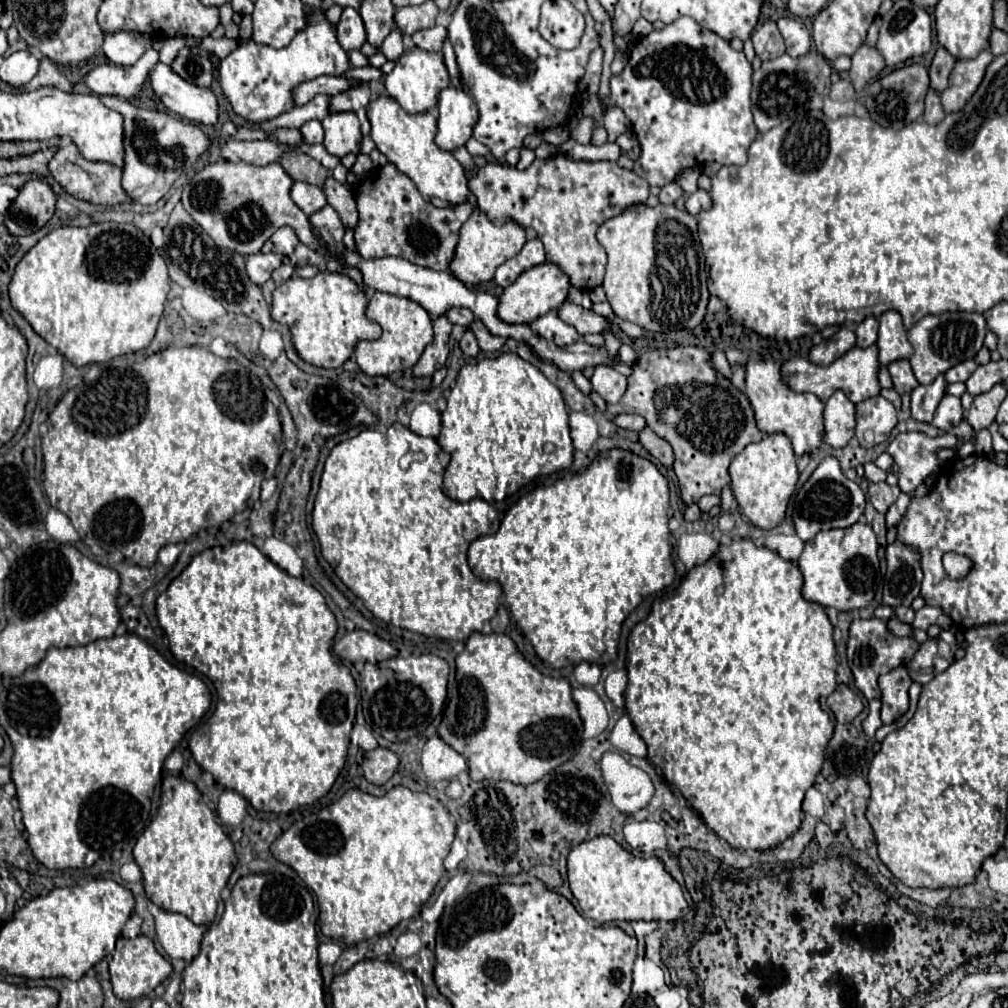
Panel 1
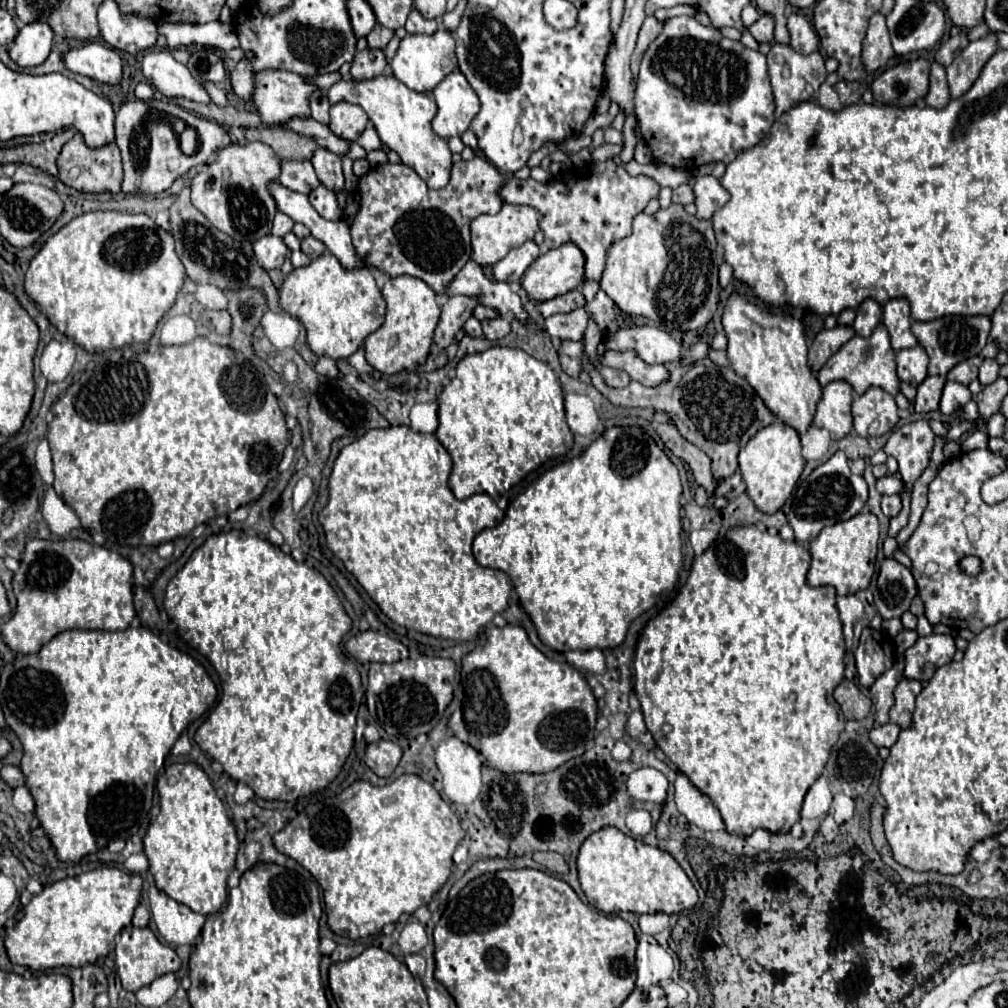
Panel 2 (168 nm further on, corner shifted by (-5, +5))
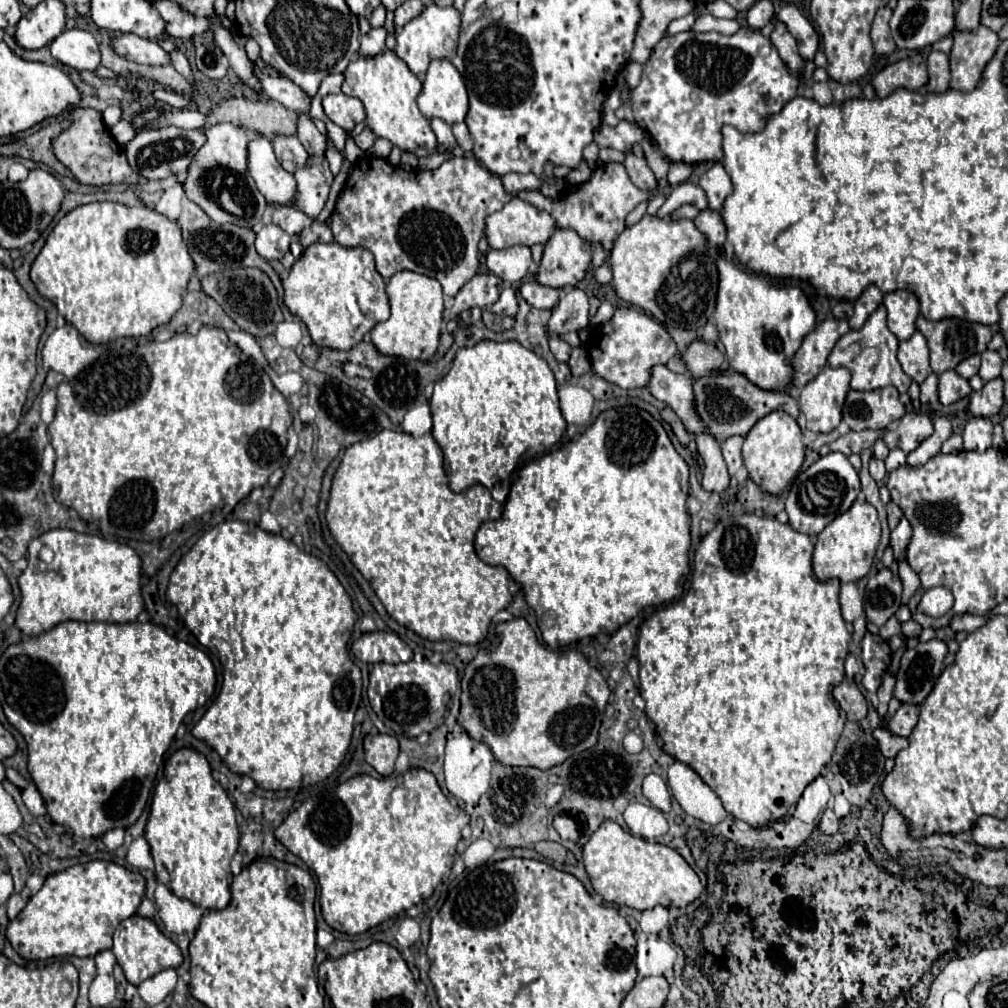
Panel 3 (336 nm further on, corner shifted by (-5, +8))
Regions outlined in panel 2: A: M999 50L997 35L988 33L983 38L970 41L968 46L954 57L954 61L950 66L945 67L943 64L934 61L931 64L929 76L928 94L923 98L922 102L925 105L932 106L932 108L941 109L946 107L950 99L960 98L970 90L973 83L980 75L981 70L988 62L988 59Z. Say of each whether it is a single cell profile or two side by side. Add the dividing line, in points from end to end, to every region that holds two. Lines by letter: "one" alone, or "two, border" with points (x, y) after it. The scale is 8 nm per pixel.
A: two, border (946, 67), (946, 81), (951, 98)

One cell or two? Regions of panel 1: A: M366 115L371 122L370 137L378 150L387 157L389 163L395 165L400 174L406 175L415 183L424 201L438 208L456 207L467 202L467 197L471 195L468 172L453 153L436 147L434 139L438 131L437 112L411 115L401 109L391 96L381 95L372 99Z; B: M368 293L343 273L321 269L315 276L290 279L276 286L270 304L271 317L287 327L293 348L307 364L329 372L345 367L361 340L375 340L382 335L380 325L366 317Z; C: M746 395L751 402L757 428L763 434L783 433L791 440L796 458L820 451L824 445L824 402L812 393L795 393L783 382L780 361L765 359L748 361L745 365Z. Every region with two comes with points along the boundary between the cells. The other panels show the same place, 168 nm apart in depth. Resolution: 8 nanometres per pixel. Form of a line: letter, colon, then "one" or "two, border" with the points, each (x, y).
A: one
B: one
C: one

